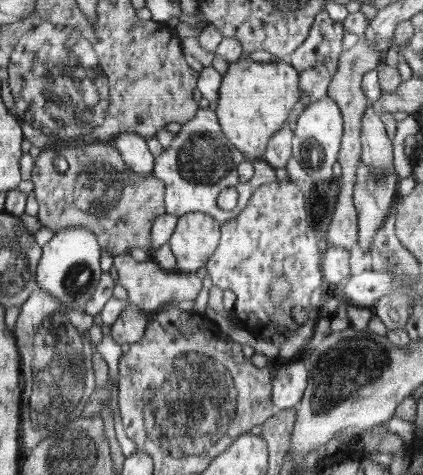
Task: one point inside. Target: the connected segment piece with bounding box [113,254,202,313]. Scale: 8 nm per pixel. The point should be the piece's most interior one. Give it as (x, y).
(149, 287)

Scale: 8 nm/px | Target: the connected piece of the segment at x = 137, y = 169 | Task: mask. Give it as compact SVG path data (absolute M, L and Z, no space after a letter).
M121 133L110 141L123 162L138 175L149 176L155 166L154 156L146 145L146 139L137 133Z

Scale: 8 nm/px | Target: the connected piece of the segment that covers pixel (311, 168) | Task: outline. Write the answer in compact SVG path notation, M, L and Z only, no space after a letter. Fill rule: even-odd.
M328 95L316 102L310 102L307 110L304 110L298 118L292 132L291 155L314 181L332 178L333 166L338 161L343 131L344 122L340 107Z

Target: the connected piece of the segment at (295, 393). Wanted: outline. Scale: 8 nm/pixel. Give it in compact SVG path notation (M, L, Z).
M297 358L276 367L272 382L272 402L276 409L291 409L302 400L307 387L305 363Z

